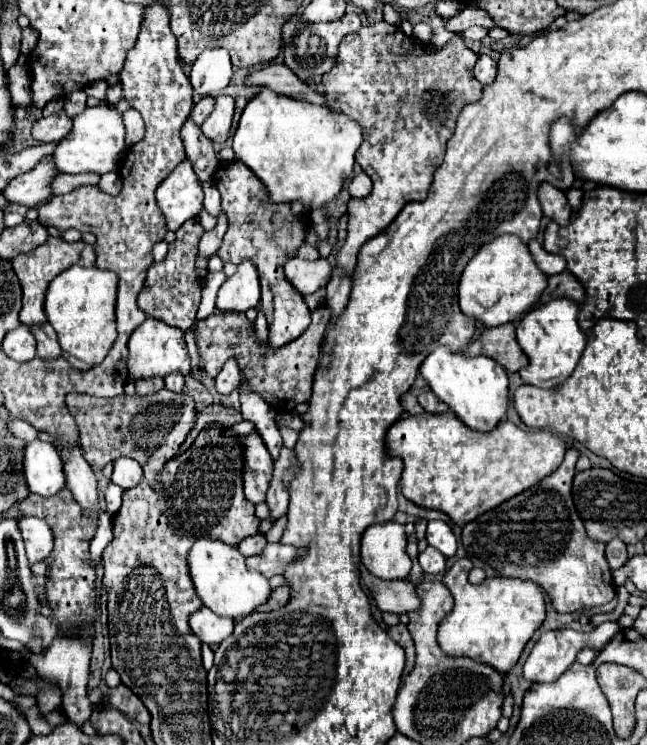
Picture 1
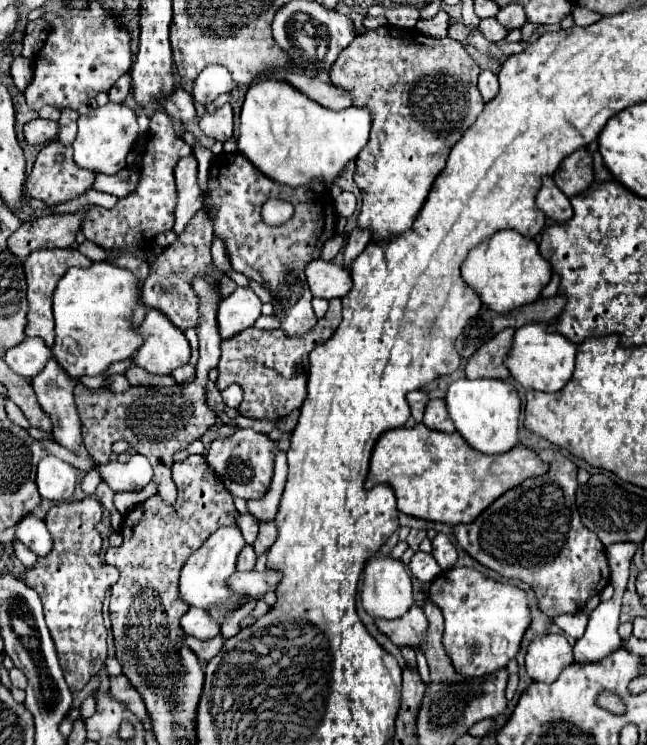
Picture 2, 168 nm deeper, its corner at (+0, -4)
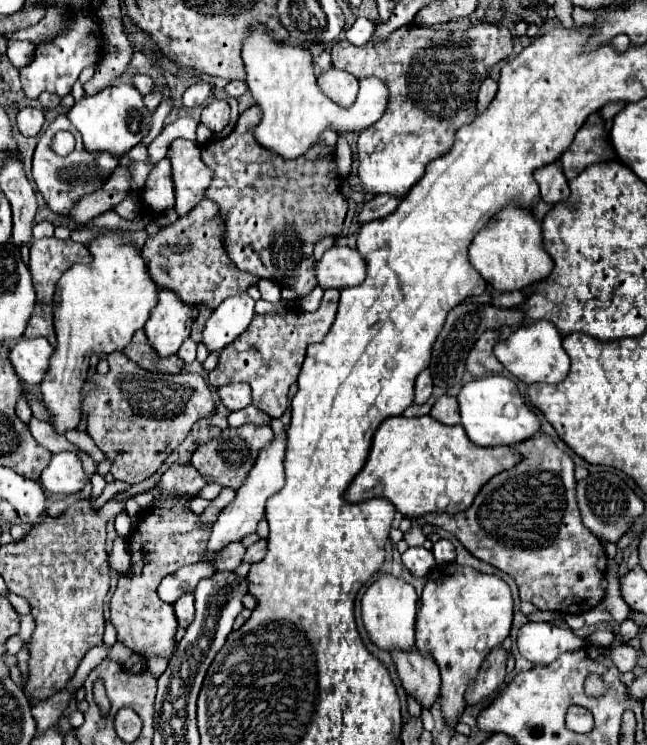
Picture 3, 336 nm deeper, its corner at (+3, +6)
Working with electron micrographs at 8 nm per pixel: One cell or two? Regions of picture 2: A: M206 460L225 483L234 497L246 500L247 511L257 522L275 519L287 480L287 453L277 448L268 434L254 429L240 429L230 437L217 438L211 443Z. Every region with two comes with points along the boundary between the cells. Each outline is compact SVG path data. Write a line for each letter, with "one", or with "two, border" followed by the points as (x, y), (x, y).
A: two, border (276, 447), (272, 462), (272, 476), (267, 491), (259, 499), (251, 499), (246, 502)

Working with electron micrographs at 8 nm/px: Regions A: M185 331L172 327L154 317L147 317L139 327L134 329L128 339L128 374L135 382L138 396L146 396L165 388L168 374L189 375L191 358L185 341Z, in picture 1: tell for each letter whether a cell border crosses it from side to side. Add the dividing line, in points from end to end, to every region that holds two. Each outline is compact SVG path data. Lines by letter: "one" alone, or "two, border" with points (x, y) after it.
A: two, border (164, 378), (149, 377), (134, 381)

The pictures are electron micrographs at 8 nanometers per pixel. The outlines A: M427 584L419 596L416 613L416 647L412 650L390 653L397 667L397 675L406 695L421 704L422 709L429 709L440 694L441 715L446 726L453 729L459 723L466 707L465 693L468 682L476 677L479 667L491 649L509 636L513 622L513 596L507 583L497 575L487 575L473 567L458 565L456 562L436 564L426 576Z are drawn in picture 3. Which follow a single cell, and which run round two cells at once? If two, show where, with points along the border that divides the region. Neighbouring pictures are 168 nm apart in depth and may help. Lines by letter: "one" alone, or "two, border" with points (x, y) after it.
A: two, border (416, 646), (438, 666), (441, 680), (440, 693)

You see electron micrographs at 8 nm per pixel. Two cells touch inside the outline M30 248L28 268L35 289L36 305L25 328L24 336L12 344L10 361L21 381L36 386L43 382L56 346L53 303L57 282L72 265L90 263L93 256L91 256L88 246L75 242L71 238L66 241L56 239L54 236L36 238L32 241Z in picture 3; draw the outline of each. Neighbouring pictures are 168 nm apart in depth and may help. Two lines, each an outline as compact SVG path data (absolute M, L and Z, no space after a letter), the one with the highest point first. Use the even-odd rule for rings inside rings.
M54 236L49 238L36 238L32 241L30 247L29 271L36 294L35 310L31 314L30 321L25 328L24 337L36 339L43 337L49 341L49 344L56 346L56 334L54 330L54 293L57 282L63 273L67 272L72 265L87 264L93 259L88 246L73 240L62 241Z
M22 336L14 342L10 349L10 361L20 380L31 386L41 385L49 370L54 348L43 337L29 339Z

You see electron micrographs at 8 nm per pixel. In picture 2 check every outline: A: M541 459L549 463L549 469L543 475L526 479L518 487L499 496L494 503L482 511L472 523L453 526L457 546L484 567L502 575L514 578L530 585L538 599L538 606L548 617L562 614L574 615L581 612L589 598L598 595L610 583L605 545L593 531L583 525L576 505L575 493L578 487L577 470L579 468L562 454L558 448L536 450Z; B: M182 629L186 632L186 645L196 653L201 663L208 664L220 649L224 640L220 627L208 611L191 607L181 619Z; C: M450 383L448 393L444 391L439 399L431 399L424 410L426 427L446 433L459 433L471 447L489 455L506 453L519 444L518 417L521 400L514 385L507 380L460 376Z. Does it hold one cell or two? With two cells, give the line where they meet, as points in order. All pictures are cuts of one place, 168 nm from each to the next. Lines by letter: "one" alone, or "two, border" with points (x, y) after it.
A: one
B: two, border (220, 634), (216, 634), (208, 639), (200, 639), (191, 634), (186, 635)
C: two, border (442, 397), (446, 413), (456, 431)

